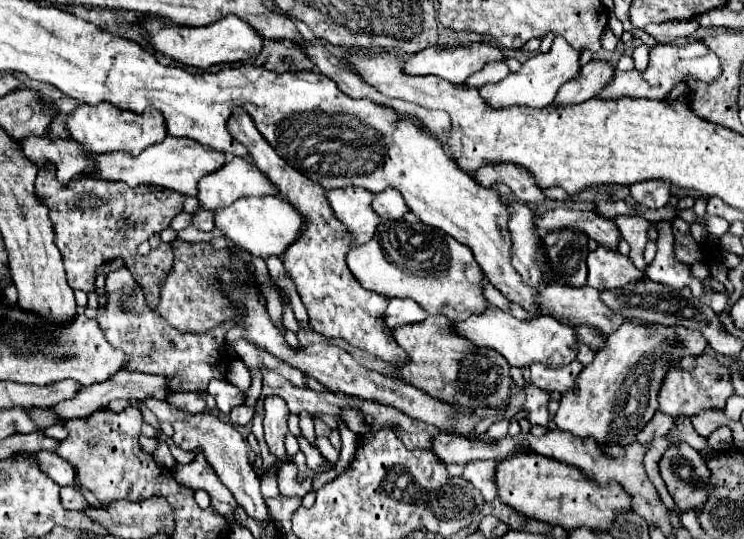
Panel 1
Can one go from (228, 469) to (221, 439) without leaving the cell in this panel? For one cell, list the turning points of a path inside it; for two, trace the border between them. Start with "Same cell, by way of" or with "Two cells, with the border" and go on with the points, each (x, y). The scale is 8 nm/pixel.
Same cell, by way of (217, 455)

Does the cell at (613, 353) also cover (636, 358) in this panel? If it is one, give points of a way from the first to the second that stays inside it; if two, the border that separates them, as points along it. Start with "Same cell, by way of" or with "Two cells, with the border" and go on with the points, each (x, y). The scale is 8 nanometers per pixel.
Same cell, by way of (624, 354)

